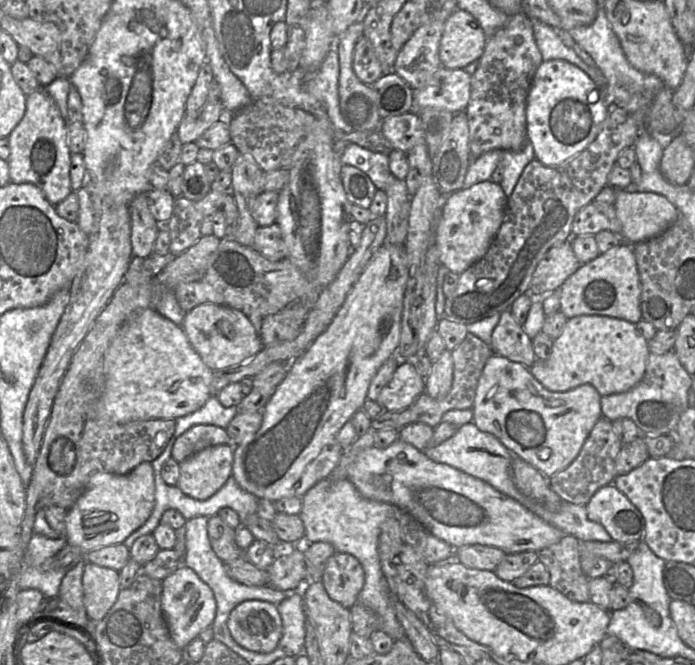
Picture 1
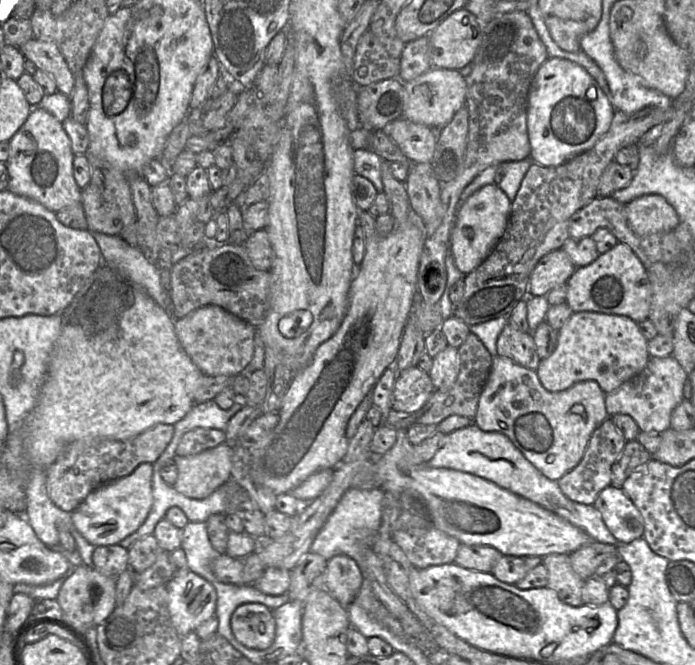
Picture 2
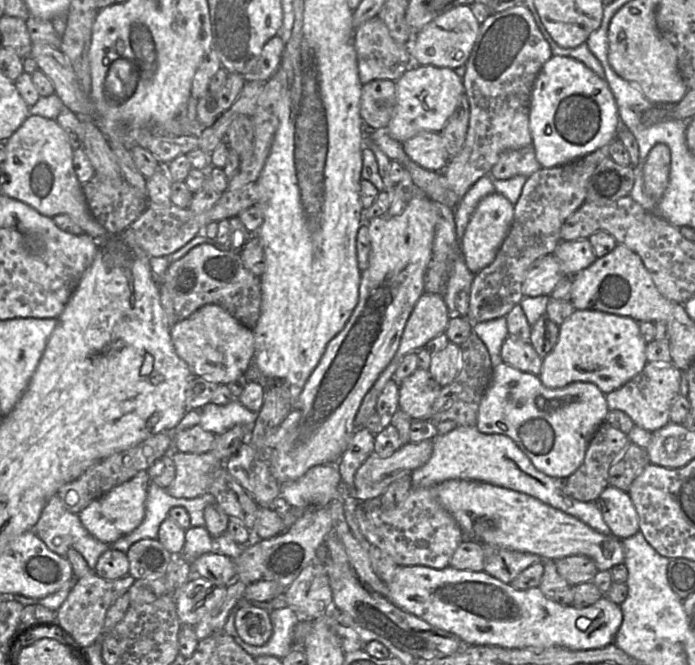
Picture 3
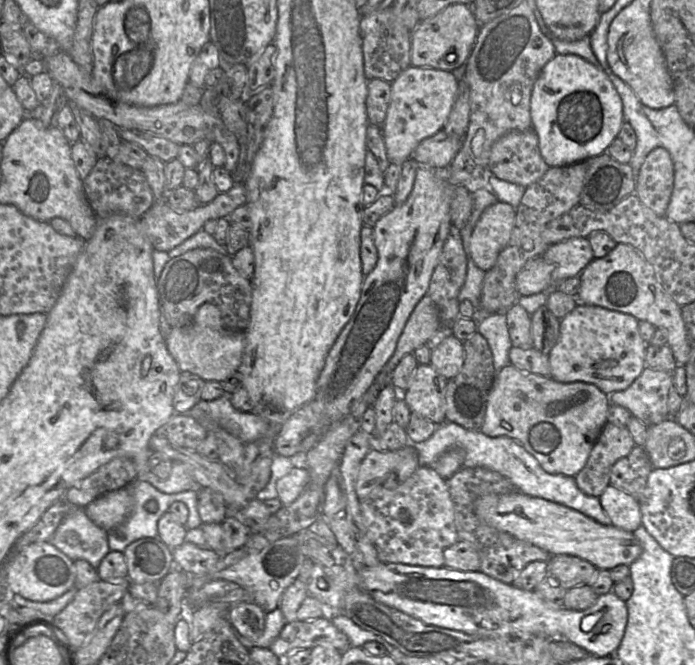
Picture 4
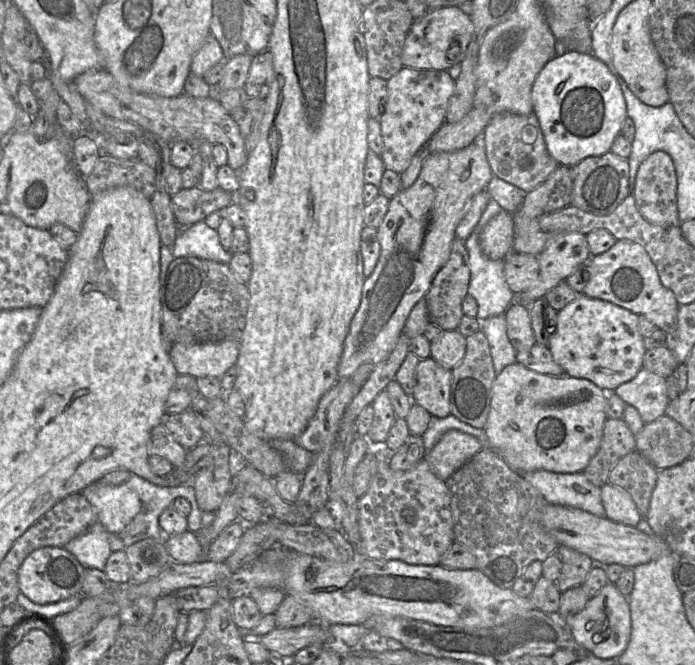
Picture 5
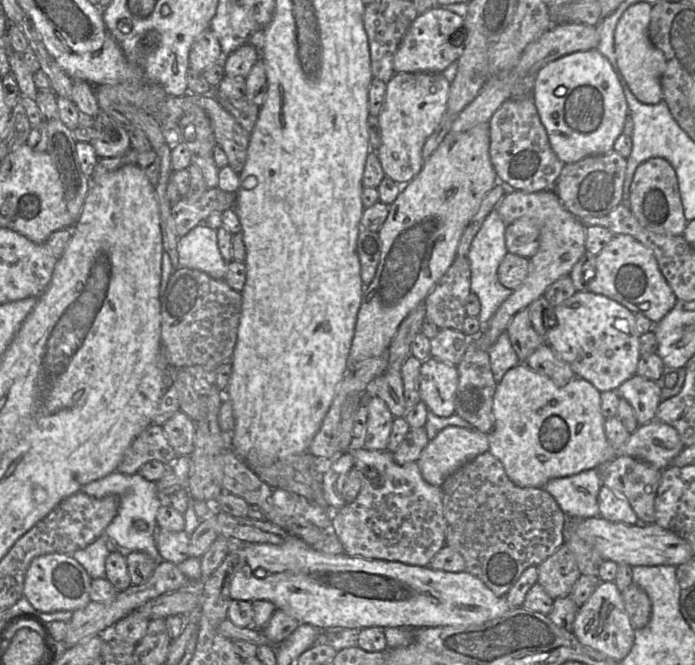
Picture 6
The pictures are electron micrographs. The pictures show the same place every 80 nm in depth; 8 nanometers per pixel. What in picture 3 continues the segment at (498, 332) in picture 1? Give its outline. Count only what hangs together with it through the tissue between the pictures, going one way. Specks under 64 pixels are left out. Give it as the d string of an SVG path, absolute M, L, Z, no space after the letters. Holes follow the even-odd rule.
M510 335L505 339L501 348L503 362L523 372L538 375L541 372L541 358L530 342L522 342Z

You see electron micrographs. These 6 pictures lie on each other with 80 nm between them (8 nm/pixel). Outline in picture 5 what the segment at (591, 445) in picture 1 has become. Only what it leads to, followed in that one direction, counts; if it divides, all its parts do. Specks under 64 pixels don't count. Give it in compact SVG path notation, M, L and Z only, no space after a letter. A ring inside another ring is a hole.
M608 418L604 424L600 447L584 469L584 475L592 484L602 488L608 482L613 466L635 450L635 446L635 435L625 421Z

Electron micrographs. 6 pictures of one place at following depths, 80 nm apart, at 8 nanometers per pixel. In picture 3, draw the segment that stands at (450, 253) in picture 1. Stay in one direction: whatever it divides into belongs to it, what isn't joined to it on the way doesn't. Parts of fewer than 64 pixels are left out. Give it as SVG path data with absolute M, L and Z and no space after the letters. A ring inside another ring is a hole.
M494 192L484 197L475 208L461 240L461 252L468 269L477 274L490 265L503 244L514 218L514 205L503 195Z

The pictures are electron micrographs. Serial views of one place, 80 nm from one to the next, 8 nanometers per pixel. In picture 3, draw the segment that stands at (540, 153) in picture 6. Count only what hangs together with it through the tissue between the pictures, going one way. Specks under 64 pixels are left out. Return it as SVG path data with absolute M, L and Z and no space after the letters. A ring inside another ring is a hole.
M530 144L520 149L503 151L489 175L497 180L506 180L517 175L528 178L541 168L535 155L535 149Z

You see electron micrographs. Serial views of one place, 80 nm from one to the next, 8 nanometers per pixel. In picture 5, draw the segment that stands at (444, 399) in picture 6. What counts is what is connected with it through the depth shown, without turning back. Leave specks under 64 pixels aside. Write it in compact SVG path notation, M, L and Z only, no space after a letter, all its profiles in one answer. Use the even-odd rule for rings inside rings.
M432 357L420 359L412 401L432 416L445 418L450 414L452 370L444 368Z

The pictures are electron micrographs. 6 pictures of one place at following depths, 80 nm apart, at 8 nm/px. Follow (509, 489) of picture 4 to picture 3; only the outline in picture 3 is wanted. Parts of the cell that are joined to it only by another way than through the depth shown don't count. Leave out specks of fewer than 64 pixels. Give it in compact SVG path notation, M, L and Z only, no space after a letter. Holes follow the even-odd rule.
M482 543L484 551L484 571L500 581L510 584L526 568L543 563L543 558L536 554L524 553Z

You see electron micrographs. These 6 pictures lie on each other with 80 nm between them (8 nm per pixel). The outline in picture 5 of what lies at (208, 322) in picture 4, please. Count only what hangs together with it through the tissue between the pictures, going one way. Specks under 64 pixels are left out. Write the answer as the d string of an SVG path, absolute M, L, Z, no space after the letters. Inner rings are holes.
M223 340L217 342L173 343L169 349L170 358L178 375L195 378L220 378L229 368L235 367L239 354L239 341Z

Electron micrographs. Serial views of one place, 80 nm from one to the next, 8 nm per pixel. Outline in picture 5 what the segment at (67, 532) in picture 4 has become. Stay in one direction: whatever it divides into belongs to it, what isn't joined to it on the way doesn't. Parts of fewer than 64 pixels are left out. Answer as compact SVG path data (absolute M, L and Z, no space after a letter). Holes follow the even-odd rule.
M99 522L72 539L64 548L84 568L95 568L101 571L104 571L107 559L112 553L109 545L109 532Z

